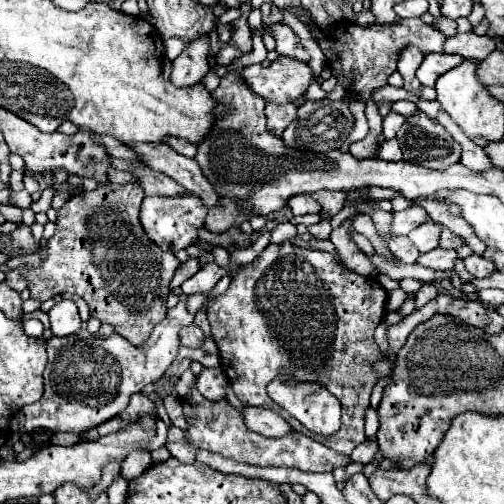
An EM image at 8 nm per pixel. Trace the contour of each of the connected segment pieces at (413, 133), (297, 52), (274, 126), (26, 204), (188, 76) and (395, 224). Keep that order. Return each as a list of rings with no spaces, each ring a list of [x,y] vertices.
[[[424,112],[410,116],[396,138],[402,144],[406,162],[430,170],[446,170],[448,166],[458,164],[462,156],[462,146]]]
[[[276,24],[276,26],[270,26],[272,28],[272,34],[278,42],[276,46],[276,52],[282,54],[282,56],[290,56],[290,58],[296,58],[296,60],[302,60],[302,62],[308,62],[310,56],[308,52],[304,50],[304,46],[300,44],[298,36],[292,32],[290,26],[286,24]]]
[[[266,102],[266,120],[268,120],[268,130],[274,134],[274,136],[282,136],[282,132],[286,130],[286,126],[294,120],[296,116],[296,106],[294,104],[276,104],[276,102]]]
[[[10,190],[10,206],[18,206],[18,208],[26,210],[26,208],[30,208],[30,204],[32,204],[32,198],[26,190],[22,190],[22,192]]]
[[[208,34],[200,36],[196,42],[186,44],[182,54],[172,62],[170,80],[174,86],[192,86],[202,80],[208,72]]]
[[[410,206],[402,212],[394,212],[394,220],[392,220],[392,230],[396,236],[406,236],[410,234],[414,228],[422,226],[428,220],[428,214],[422,206]]]

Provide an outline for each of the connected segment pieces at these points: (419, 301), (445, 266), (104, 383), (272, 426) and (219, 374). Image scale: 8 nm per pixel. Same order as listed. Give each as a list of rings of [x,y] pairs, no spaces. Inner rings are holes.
[[[426,284],[426,286],[422,286],[420,290],[418,290],[418,294],[416,294],[416,308],[422,308],[426,302],[430,302],[432,298],[436,298],[436,294],[438,294],[438,288],[434,286],[434,284]]]
[[[436,248],[428,254],[422,254],[418,258],[418,264],[434,268],[434,270],[454,270],[454,264],[458,260],[456,250],[444,250],[444,248]]]
[[[180,294],[178,306],[168,310],[166,318],[140,346],[130,344],[118,334],[112,334],[110,338],[98,338],[88,330],[80,330],[78,334],[64,338],[50,338],[48,364],[44,370],[44,394],[38,402],[22,408],[26,416],[26,432],[40,428],[52,432],[86,432],[114,418],[128,406],[132,394],[142,392],[146,384],[162,378],[178,354],[180,328],[192,322],[194,316],[186,310],[186,296]]]
[[[244,408],[242,416],[248,424],[250,430],[262,434],[262,436],[270,436],[270,438],[280,438],[284,434],[290,434],[292,428],[290,424],[272,410],[264,410],[264,408]]]
[[[204,368],[196,380],[196,388],[208,400],[226,400],[228,378],[222,368]]]

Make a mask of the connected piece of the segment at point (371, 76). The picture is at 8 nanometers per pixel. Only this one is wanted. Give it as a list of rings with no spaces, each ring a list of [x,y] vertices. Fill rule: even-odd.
[[[410,18],[410,22],[396,22],[388,26],[358,26],[354,22],[336,22],[328,32],[322,32],[322,38],[330,42],[330,50],[334,58],[340,62],[340,72],[334,74],[334,78],[352,94],[360,96],[366,100],[366,118],[370,124],[368,136],[364,139],[351,144],[349,151],[356,158],[372,158],[376,156],[376,140],[382,134],[382,116],[378,114],[378,106],[372,100],[372,92],[388,84],[388,76],[396,70],[398,54],[404,50],[404,46],[416,46],[422,54],[428,52],[444,52],[444,40],[446,36],[430,24],[424,24],[420,18]]]

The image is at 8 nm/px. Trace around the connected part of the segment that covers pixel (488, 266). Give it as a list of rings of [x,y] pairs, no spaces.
[[[472,254],[472,256],[464,258],[464,266],[466,266],[466,270],[468,270],[472,276],[476,276],[476,278],[488,278],[488,276],[492,276],[494,270],[496,270],[492,262],[484,260],[484,258],[478,256],[478,254]]]

